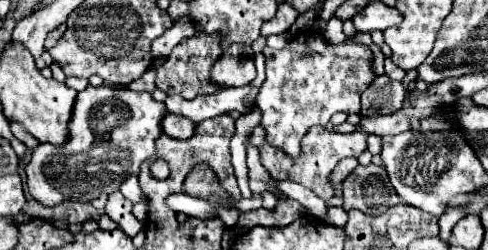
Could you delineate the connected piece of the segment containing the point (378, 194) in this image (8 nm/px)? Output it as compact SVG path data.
M358 165L344 181L342 197L344 211L358 209L366 215L372 215L384 207L394 207L400 201L386 177L386 171L376 165Z

